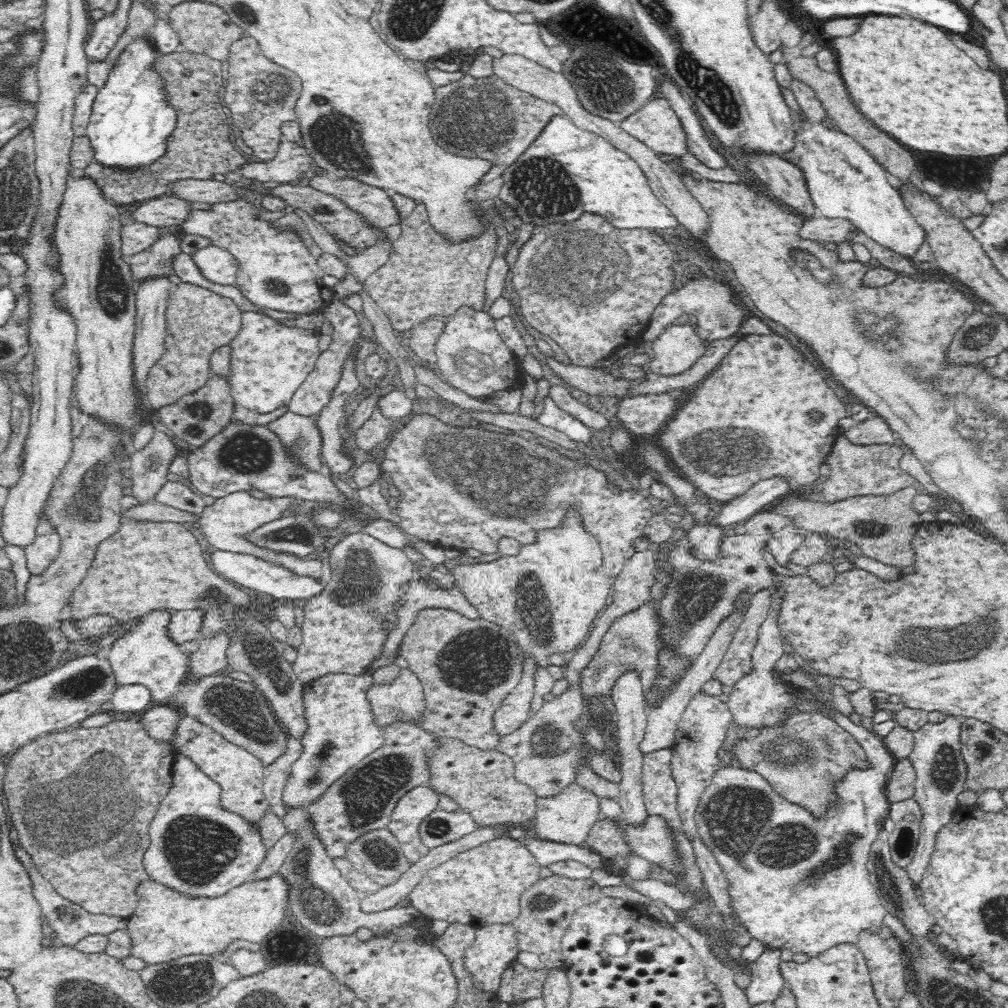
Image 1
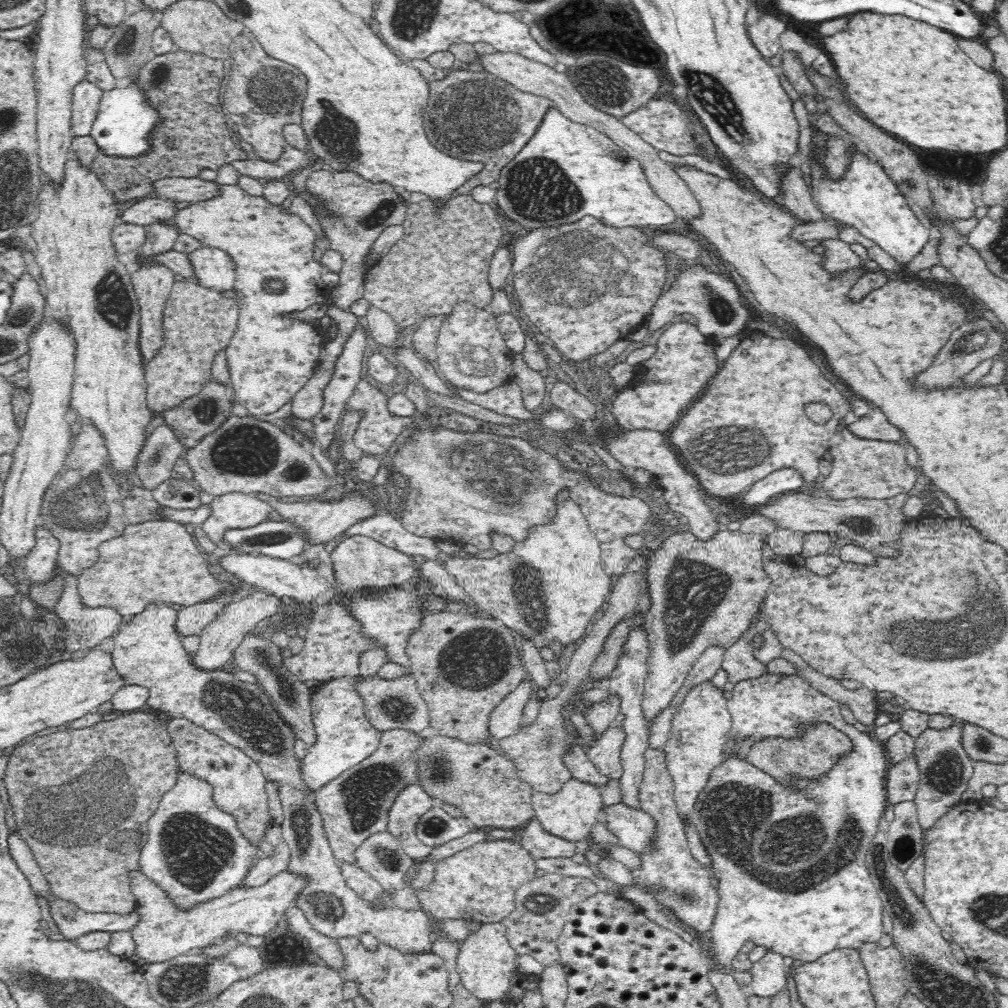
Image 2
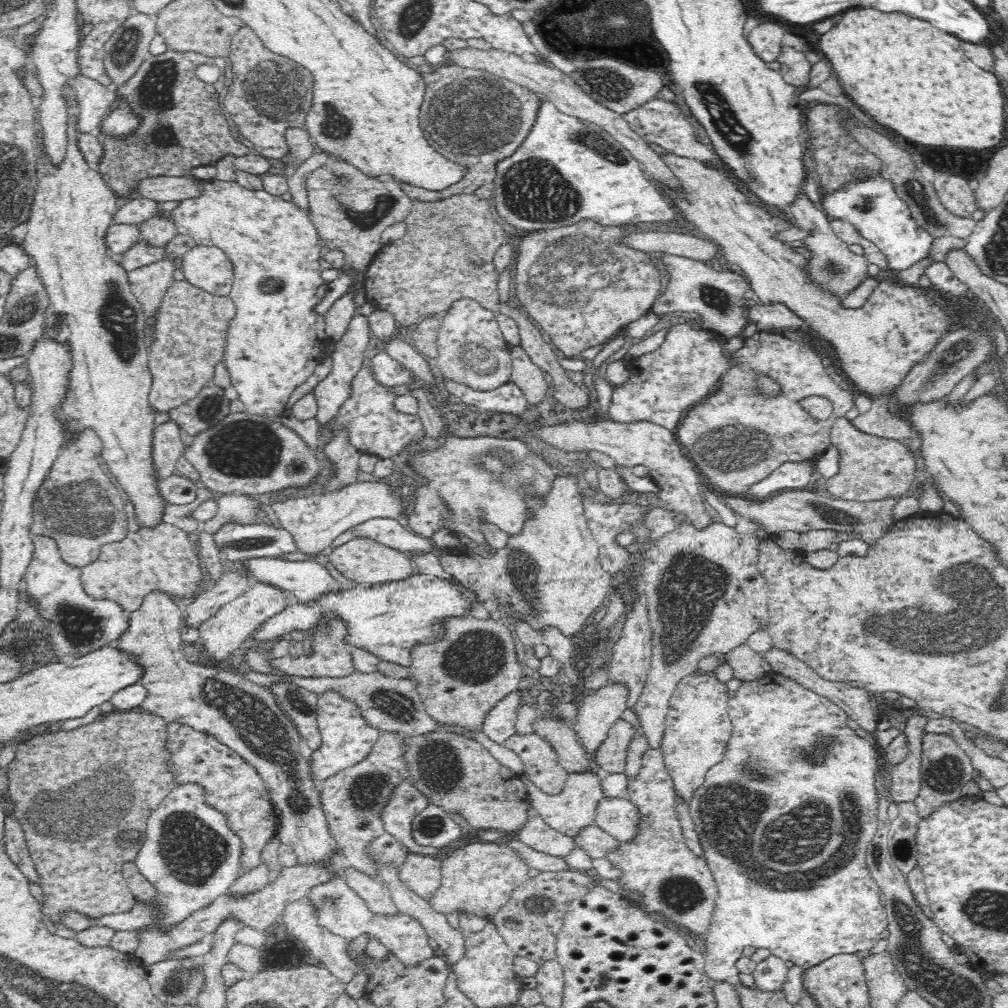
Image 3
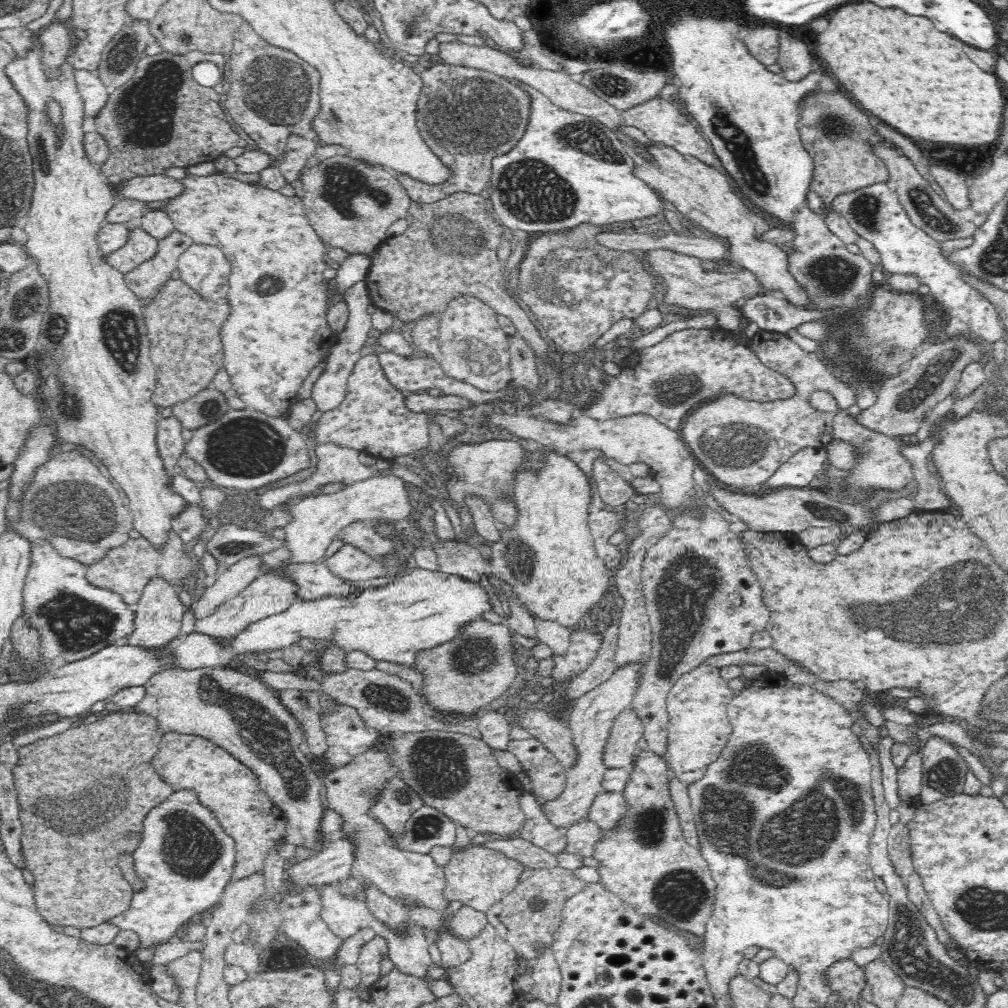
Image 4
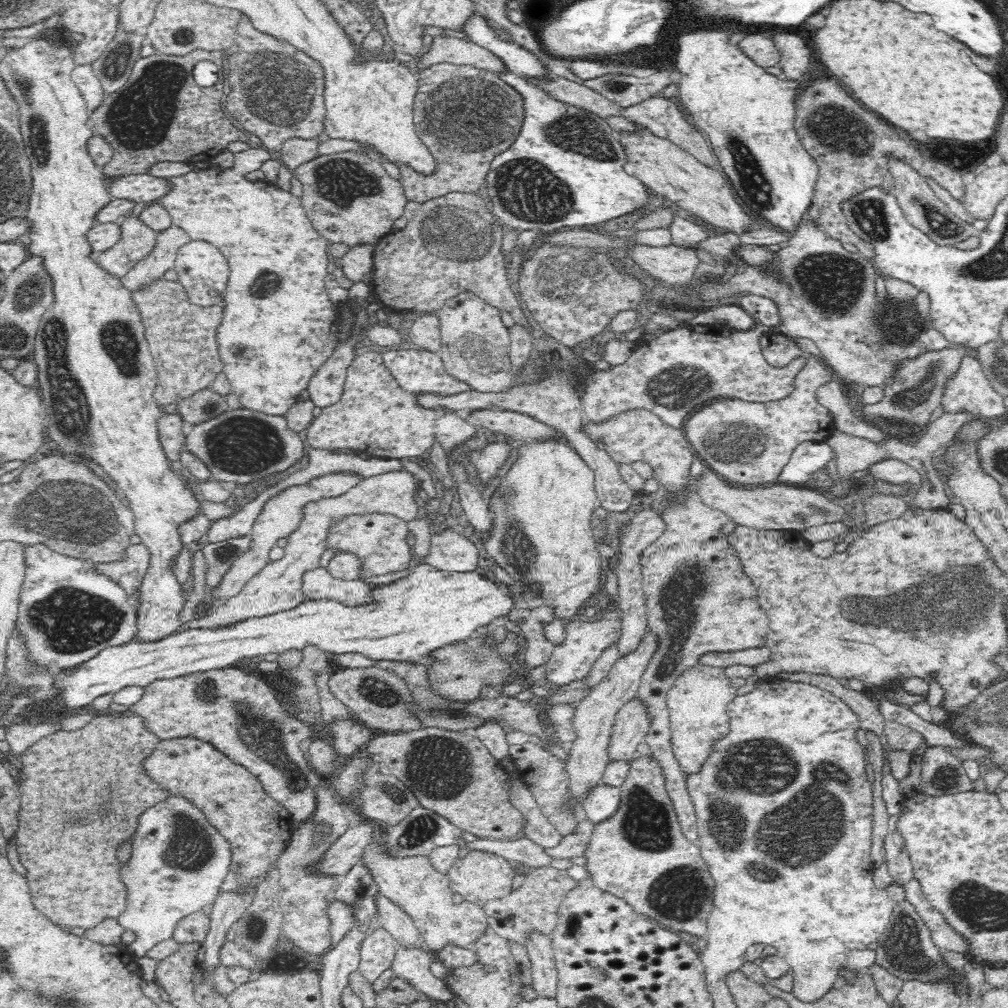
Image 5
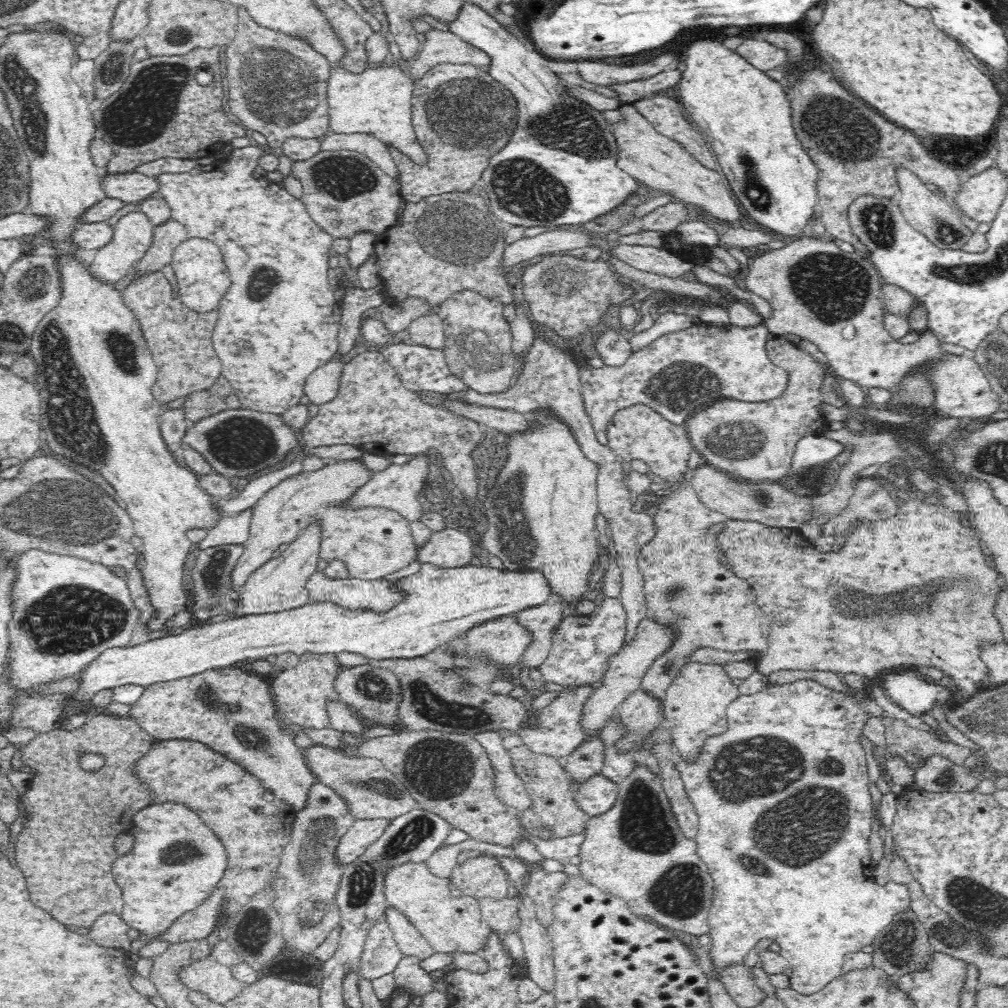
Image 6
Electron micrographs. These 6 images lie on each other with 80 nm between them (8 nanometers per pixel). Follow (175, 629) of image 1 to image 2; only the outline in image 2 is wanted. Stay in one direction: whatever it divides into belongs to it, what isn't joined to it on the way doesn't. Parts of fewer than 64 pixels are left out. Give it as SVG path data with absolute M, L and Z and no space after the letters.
M232 577L225 578L226 586L222 590L202 602L196 602L192 606L185 606L178 611L176 628L182 637L190 634L200 634L200 631L208 622L214 620L217 614L232 601L236 601L244 593L244 585L235 581Z

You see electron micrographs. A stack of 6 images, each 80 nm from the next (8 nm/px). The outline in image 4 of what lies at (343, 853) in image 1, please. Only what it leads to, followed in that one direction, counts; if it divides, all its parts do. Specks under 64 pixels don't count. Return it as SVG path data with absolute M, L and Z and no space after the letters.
M378 747L368 748L366 752L352 758L346 766L335 769L322 776L323 796L330 808L341 814L343 825L339 835L346 835L355 842L355 866L378 889L396 899L404 908L412 912L414 907L426 907L440 911L444 915L443 929L447 935L468 942L475 938L488 925L486 913L462 905L456 912L448 910L449 901L443 895L447 880L443 868L436 865L429 854L406 852L388 845L388 831L370 816L368 808L374 804L384 784L397 777L398 769L390 763L390 753Z

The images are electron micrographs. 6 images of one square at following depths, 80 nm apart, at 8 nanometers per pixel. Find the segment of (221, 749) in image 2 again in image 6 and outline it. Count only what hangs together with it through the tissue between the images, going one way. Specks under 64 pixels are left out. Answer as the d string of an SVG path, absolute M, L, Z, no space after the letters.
M178 739L157 740L140 760L134 762L131 770L139 782L142 782L154 793L152 804L172 801L182 803L182 805L192 809L205 822L205 825L212 829L214 835L222 841L227 852L226 870L220 878L220 882L214 886L210 896L194 910L182 914L182 917L166 928L166 932L154 936L152 940L164 940L169 943L200 940L200 938L208 937L218 928L226 928L228 916L232 916L234 912L240 912L240 910L234 910L233 904L234 900L244 900L242 898L242 884L260 884L260 890L262 890L268 884L268 880L274 876L274 872L280 864L283 848L291 840L291 827L293 826L292 820L295 818L295 810L285 800L276 797L272 791L266 789L261 781L243 766L230 760L222 753L210 749L202 742Z

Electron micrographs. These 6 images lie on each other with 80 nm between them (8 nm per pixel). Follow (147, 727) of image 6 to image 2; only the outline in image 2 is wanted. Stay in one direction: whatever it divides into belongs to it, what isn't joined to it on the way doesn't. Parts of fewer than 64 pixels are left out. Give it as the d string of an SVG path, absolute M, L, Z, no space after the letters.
M150 602L144 610L132 617L126 618L122 628L112 637L112 661L116 671L126 679L128 685L144 686L149 690L146 710L156 712L168 720L184 719L196 724L203 729L218 735L226 743L238 747L250 759L260 765L262 773L271 784L276 784L278 797L282 803L284 820L280 823L282 840L288 843L291 850L291 859L287 870L296 874L303 874L311 880L310 884L297 896L298 908L301 908L310 925L318 933L332 936L336 939L353 937L358 939L362 933L373 934L380 944L388 945L402 954L430 953L431 944L428 915L424 911L409 911L400 907L390 906L388 909L371 910L357 892L354 892L345 882L341 875L341 869L336 865L332 847L330 846L326 831L323 827L323 818L319 813L313 794L306 787L306 781L302 779L301 759L297 758L294 750L297 736L292 728L272 705L268 694L257 684L242 682L234 677L228 669L214 671L202 671L191 662L192 655L186 652L182 646L183 637L176 628L178 610L170 607L165 602Z

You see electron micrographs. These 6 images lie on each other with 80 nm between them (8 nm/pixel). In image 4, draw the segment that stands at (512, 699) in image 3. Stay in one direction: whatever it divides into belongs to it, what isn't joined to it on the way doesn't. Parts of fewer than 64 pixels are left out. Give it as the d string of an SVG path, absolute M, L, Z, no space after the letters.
M502 708L488 709L475 720L481 739L491 750L505 751L508 748L510 730L512 729L511 718L504 714Z

